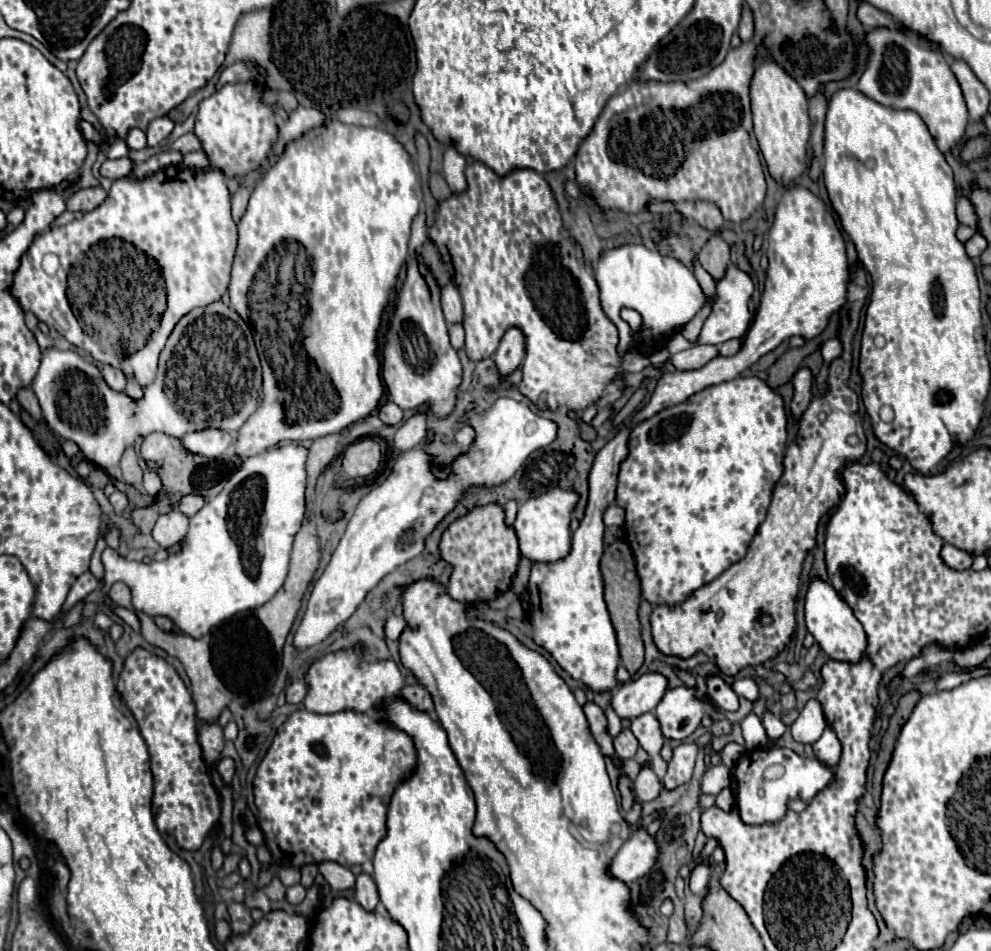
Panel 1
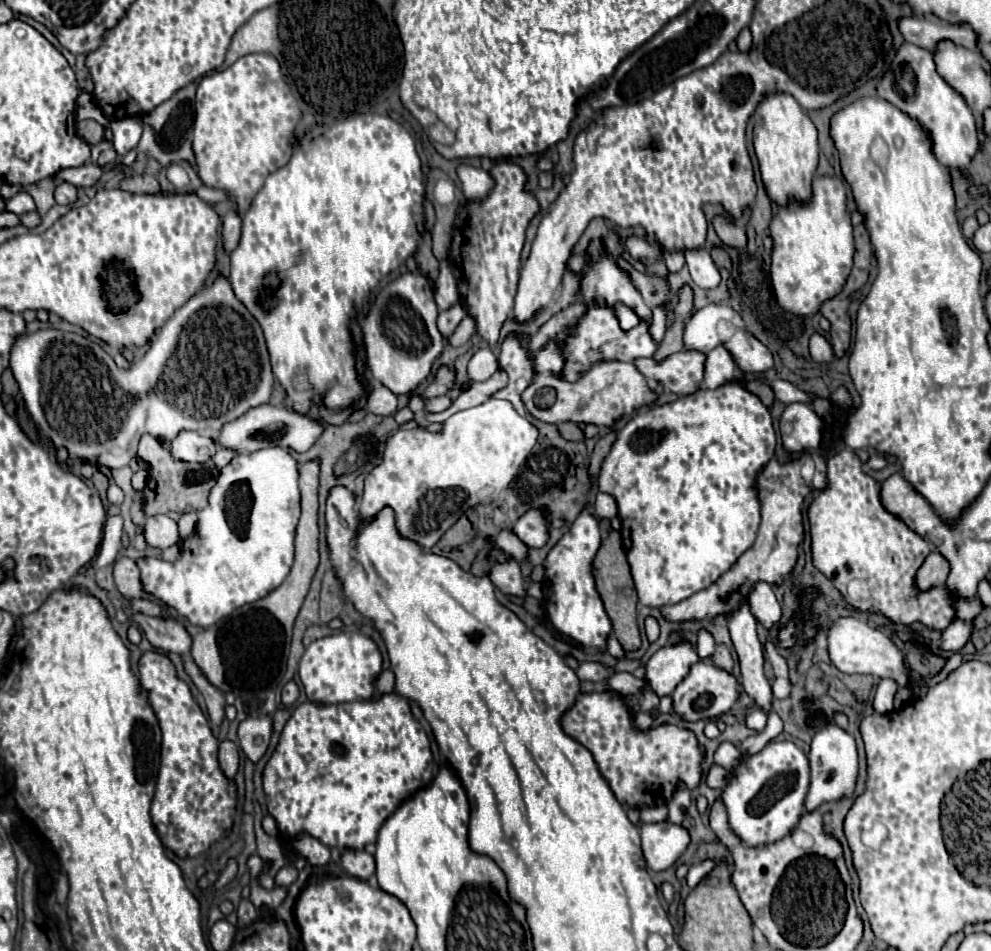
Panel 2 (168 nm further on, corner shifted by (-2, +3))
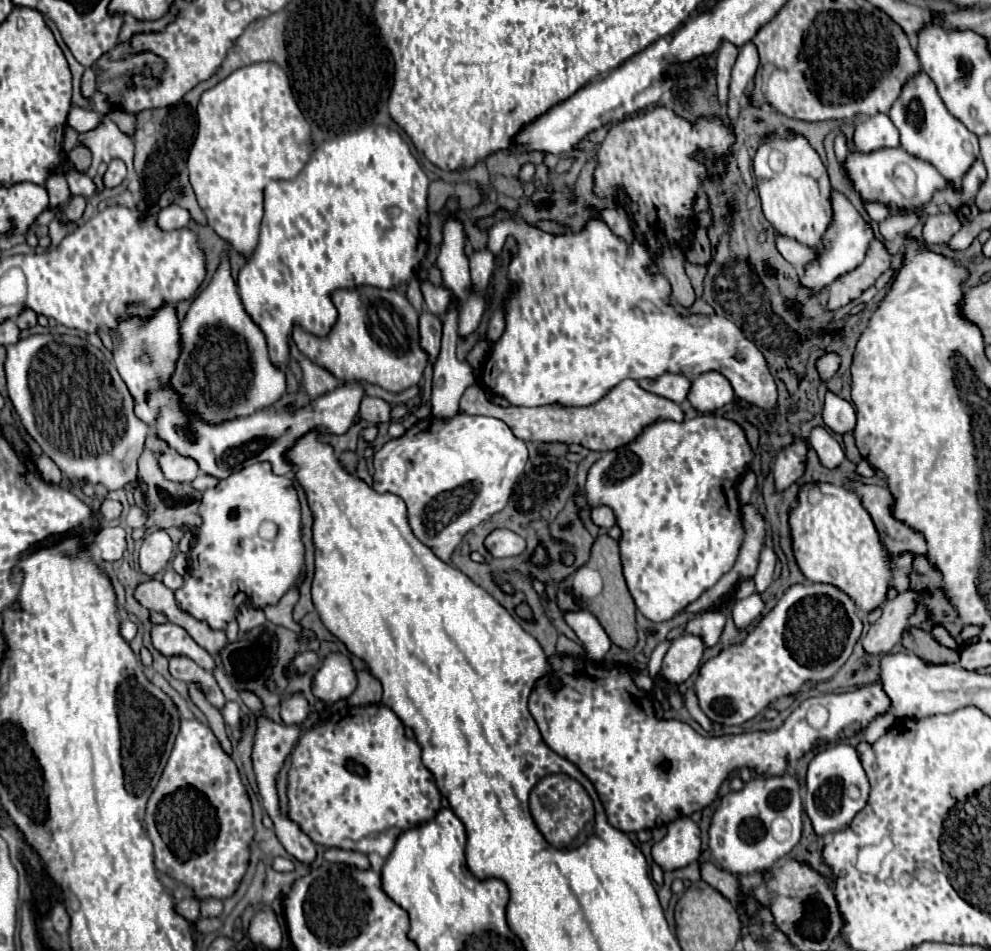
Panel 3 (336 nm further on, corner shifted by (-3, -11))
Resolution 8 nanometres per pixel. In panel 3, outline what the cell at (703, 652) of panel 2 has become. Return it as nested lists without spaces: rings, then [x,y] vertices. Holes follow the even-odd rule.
[[[707,610],[707,612],[697,614],[693,620],[689,620],[685,628],[691,634],[699,634],[703,638],[705,646],[713,646],[713,644],[719,642],[723,624],[725,624],[725,616],[723,614]]]

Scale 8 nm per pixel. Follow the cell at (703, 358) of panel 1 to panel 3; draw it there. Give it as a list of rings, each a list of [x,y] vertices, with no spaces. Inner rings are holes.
[[[661,376],[661,382],[639,382],[639,386],[647,392],[681,404],[687,398],[691,382],[685,376]]]

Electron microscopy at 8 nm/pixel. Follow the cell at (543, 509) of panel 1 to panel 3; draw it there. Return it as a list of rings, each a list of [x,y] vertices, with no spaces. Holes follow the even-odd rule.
[[[497,528],[485,538],[485,548],[493,558],[507,558],[507,556],[519,556],[525,552],[525,540],[517,536],[511,530]]]

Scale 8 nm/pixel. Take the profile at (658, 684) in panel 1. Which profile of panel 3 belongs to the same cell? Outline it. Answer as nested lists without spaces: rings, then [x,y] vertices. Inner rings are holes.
[[[683,634],[681,638],[673,640],[663,658],[661,676],[671,684],[685,682],[699,668],[703,650],[705,650],[705,644],[699,636]]]

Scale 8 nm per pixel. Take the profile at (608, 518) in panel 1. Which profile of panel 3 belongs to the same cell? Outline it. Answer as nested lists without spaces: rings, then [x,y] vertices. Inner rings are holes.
[[[597,506],[591,510],[591,518],[593,522],[601,528],[601,530],[609,530],[615,524],[615,514],[609,506]]]

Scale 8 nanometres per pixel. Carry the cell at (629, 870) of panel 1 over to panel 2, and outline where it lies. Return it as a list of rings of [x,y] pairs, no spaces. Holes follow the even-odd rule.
[[[672,822],[642,824],[640,832],[642,832],[642,856],[650,872],[670,868],[690,842],[688,832]]]

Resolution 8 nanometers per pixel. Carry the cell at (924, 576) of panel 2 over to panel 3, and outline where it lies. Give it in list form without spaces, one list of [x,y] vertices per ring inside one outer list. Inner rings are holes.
[[[901,592],[895,600],[885,602],[881,618],[871,626],[869,634],[861,640],[865,654],[879,656],[889,654],[895,642],[901,638],[901,630],[907,628],[911,612],[917,608],[917,596],[913,592]]]

